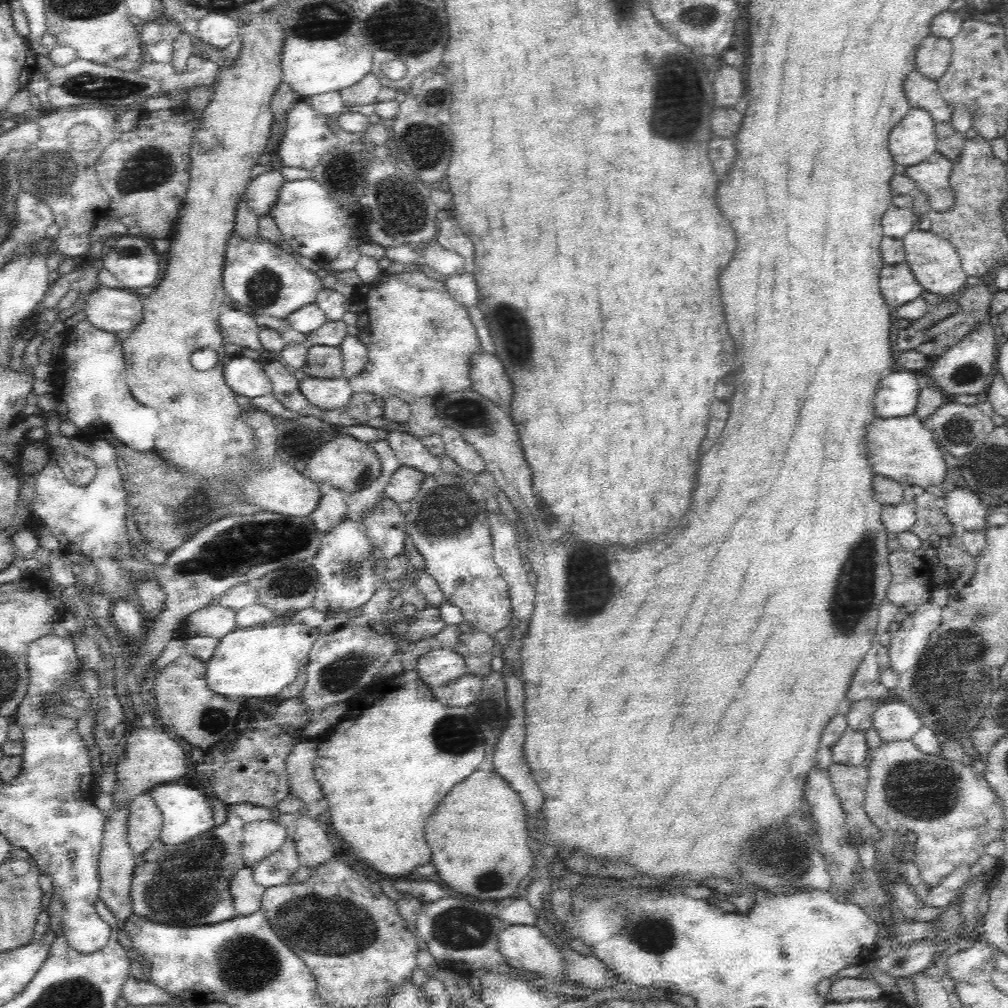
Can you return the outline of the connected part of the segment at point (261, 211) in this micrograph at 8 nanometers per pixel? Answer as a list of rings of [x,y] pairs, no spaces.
[[[276,170],[265,171],[252,179],[243,194],[248,209],[254,211],[258,218],[269,214],[270,208],[278,200],[280,188],[284,181],[284,176]]]

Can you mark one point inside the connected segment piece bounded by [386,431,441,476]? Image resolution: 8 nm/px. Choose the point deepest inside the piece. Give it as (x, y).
(411, 451)

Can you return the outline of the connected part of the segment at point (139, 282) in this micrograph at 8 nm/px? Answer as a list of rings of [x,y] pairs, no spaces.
[[[121,235],[112,241],[101,260],[124,289],[154,287],[160,280],[154,246],[144,238]]]

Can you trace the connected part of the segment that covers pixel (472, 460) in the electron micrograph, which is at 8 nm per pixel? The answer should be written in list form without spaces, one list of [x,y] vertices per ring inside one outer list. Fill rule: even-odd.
[[[444,426],[440,432],[441,440],[444,444],[446,455],[462,469],[480,474],[486,471],[485,463],[478,455],[476,449],[453,428]]]

